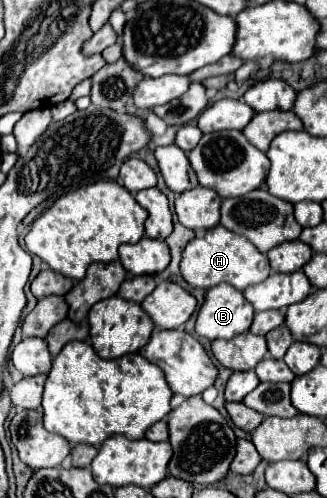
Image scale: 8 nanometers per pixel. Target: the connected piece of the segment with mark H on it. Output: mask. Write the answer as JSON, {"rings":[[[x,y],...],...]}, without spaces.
{"rings":[[[222,225],[208,229],[202,237],[194,237],[182,251],[180,273],[184,281],[194,289],[212,289],[218,283],[228,283],[238,291],[264,281],[270,275],[270,263],[264,253],[260,253],[248,239],[236,235]]]}

